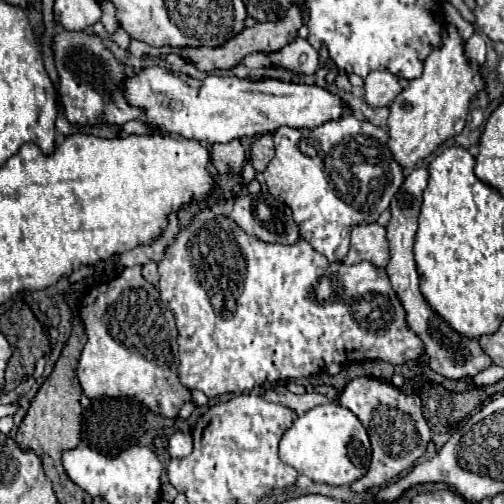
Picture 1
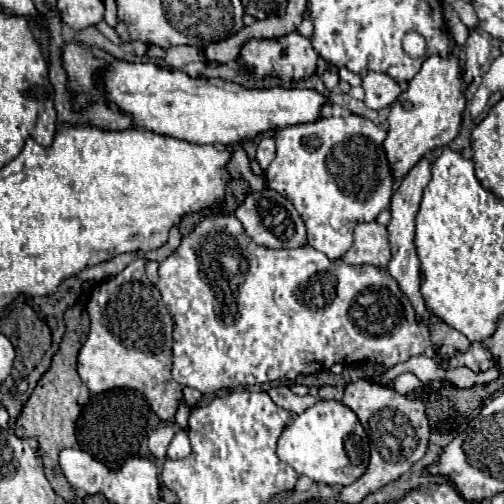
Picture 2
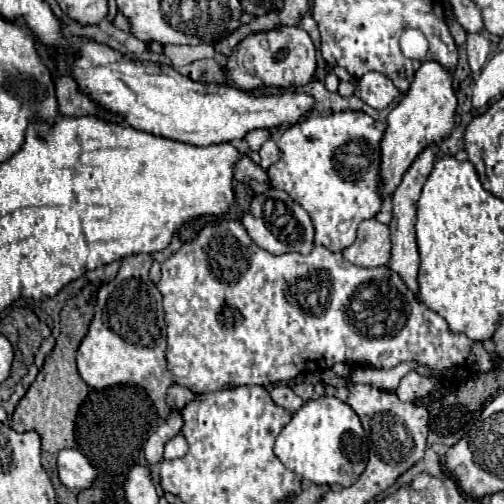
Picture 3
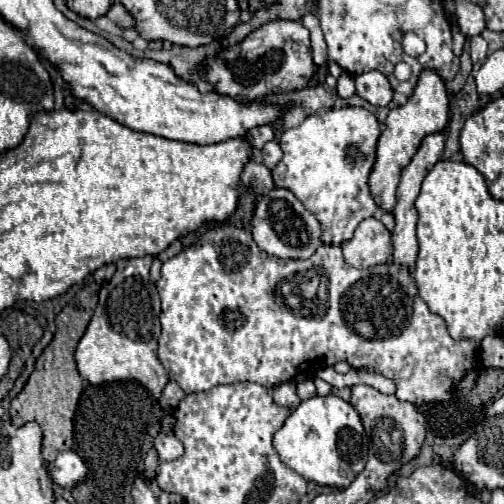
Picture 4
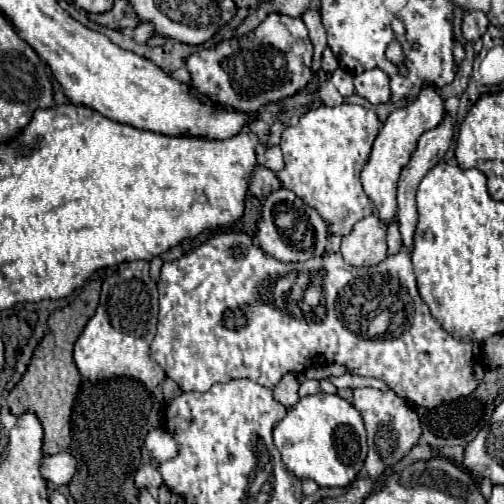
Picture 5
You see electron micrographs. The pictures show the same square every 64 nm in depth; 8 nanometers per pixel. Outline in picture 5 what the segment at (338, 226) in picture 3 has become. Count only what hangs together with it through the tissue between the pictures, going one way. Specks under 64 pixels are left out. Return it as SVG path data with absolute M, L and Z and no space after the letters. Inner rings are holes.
M356 104L340 106L316 106L304 112L298 124L288 126L282 132L284 170L278 172L284 188L300 196L308 206L316 208L328 222L330 234L346 236L352 226L374 212L372 200L364 194L360 184L360 172L368 160L368 152L378 136L378 116Z

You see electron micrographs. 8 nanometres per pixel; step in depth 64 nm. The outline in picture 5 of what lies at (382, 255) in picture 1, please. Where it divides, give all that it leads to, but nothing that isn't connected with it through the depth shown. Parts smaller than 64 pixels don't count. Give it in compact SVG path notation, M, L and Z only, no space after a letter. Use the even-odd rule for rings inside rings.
M370 214L354 224L352 232L342 238L340 254L344 260L356 268L374 266L386 260L386 228L380 224L378 216Z

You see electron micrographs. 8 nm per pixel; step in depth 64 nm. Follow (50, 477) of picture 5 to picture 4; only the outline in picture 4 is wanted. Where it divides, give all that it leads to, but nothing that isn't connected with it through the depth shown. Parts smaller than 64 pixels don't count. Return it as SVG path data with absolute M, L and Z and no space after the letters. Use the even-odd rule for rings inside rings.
M66 450L66 452L60 452L54 462L48 462L46 470L52 482L64 488L72 488L76 480L84 476L84 462L80 460L80 456L76 456L76 452Z

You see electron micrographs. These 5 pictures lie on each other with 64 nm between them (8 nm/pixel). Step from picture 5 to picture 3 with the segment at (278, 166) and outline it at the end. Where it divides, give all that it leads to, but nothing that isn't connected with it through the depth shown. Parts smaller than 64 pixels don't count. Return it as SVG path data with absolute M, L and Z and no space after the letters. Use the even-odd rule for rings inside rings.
M266 140L264 144L262 144L262 148L260 148L260 166L262 168L270 168L274 162L278 162L280 160L280 148L276 146L276 142L274 140Z

